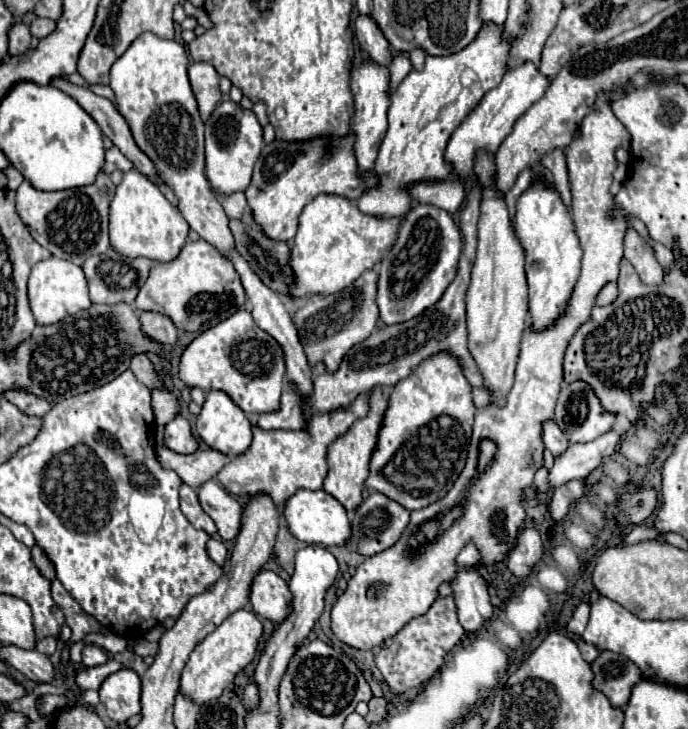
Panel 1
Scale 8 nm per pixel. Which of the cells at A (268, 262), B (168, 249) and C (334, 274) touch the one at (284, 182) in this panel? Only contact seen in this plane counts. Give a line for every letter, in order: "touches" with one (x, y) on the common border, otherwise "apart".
A: touches (265, 233)
B: apart
C: touches (314, 198)

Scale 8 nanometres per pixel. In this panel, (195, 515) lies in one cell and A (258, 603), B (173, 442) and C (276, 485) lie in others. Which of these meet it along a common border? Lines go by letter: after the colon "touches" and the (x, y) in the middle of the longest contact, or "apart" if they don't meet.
A: apart
B: apart
C: apart

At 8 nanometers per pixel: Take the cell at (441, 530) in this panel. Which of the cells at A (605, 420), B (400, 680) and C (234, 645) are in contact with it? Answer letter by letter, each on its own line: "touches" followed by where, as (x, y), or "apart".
A: touches (556, 401)
B: touches (408, 623)
C: apart

